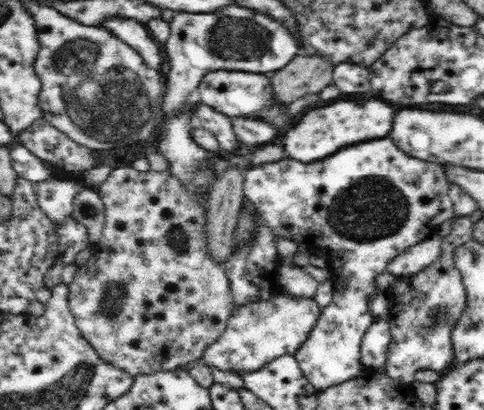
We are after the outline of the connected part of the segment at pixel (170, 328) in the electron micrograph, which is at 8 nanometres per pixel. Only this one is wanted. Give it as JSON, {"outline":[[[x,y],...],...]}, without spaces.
{"outline":[[[132,166],[117,167],[112,170],[110,177],[99,184],[96,191],[105,207],[105,224],[101,238],[98,240],[98,255],[91,255],[85,262],[86,267],[77,265],[77,272],[72,282],[69,283],[69,308],[80,333],[86,341],[91,342],[92,348],[105,362],[114,363],[134,377],[140,374],[153,374],[161,370],[174,371],[184,368],[190,362],[199,360],[208,345],[212,345],[219,339],[220,334],[226,329],[227,319],[236,308],[235,298],[231,294],[231,282],[227,278],[226,266],[211,257],[210,246],[207,245],[207,191],[200,191],[198,186],[192,187],[190,183],[181,182],[174,174],[168,172],[168,169],[163,172],[151,170],[140,172]]]}

